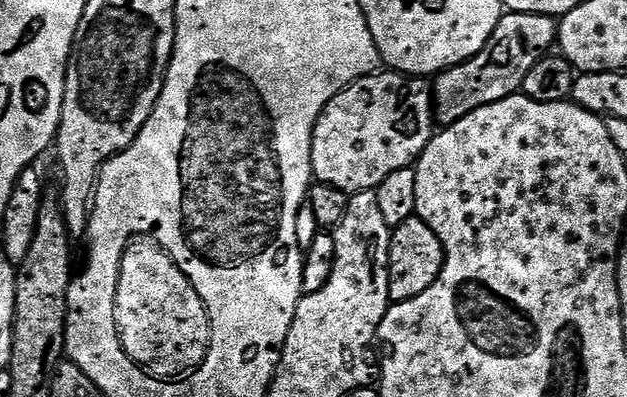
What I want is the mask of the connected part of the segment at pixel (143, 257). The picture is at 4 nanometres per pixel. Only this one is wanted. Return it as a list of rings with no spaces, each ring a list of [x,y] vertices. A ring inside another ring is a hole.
[[[151,239],[133,240],[124,253],[116,326],[126,355],[161,379],[180,379],[199,369],[212,342],[212,321],[198,291],[168,252]]]

